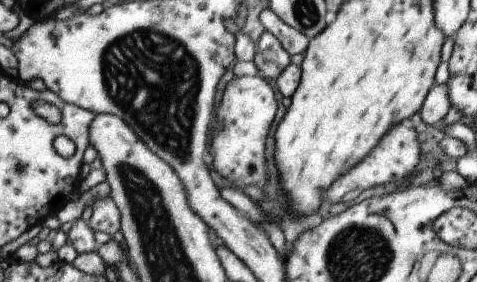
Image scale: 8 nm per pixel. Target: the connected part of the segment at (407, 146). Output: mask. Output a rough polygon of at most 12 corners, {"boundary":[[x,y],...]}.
{"boundary":[[398,124],[324,199],[400,181],[423,157],[414,128]]}

